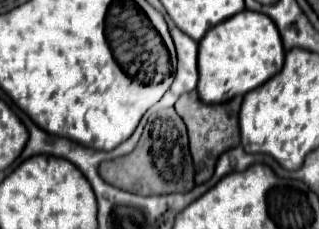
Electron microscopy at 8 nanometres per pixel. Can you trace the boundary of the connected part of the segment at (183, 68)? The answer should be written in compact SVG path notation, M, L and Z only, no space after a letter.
M177 32L177 36L183 36L183 44L179 48L179 42L175 42L177 48L177 74L175 82L171 86L171 92L175 96L193 92L197 88L199 72L197 72L197 42L189 38L185 32Z

